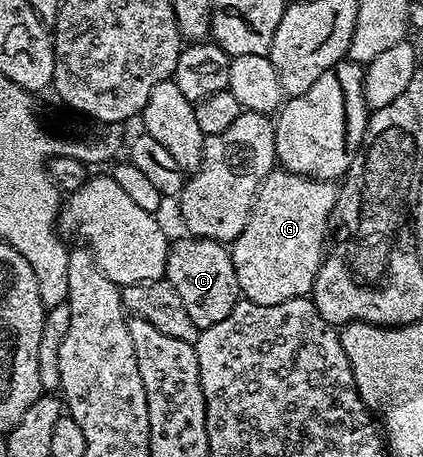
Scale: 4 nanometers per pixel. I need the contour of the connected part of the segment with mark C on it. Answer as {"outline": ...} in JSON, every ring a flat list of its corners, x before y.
{"outline":[[184,235,169,246,164,280,175,287,187,315,191,315,197,330,206,329,215,323,223,323,227,315,242,300,239,279,235,275,232,252,222,242]]}

